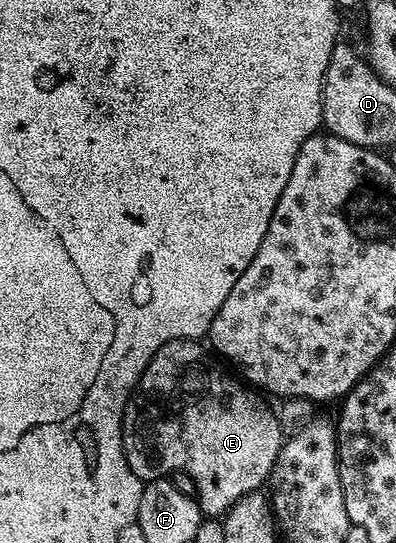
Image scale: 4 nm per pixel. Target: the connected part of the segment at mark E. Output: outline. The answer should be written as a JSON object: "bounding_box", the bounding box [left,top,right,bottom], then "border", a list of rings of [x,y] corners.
{"bounding_box":[123,339,285,519],"border":[[[195,339],[170,341],[157,351],[157,355],[153,355],[149,367],[145,367],[141,379],[135,384],[135,391],[131,394],[127,409],[123,413],[123,450],[133,475],[140,477],[144,483],[170,478],[171,473],[175,471],[188,472],[192,476],[193,483],[196,484],[194,496],[199,502],[199,508],[202,509],[204,518],[219,519],[226,515],[243,496],[260,492],[268,484],[273,467],[277,463],[277,455],[283,450],[285,432],[283,433],[283,425],[279,422],[278,415],[262,401],[264,398],[254,388],[244,384],[238,376],[230,377],[229,374],[223,372],[222,367],[224,368],[224,366],[206,348],[203,350],[199,345],[202,344]]]}

